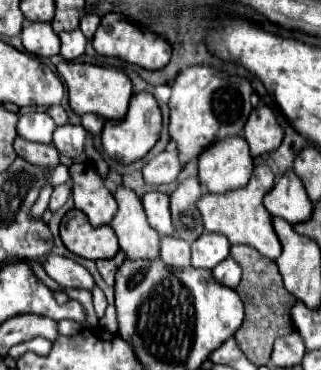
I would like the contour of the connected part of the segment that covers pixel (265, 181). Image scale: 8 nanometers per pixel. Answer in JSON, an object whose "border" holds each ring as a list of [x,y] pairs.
{"border":[[[267,164],[255,166],[251,180],[245,188],[231,190],[227,194],[203,194],[197,202],[197,208],[203,216],[203,224],[207,232],[217,232],[229,238],[231,244],[247,244],[257,248],[265,258],[277,260],[281,254],[281,242],[271,226],[271,214],[263,208],[263,196],[273,188],[275,174]]]}

